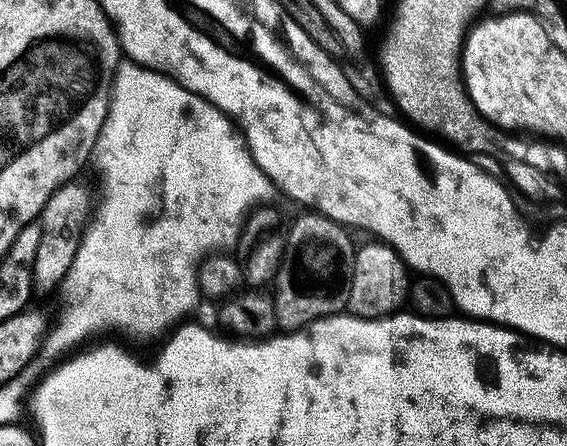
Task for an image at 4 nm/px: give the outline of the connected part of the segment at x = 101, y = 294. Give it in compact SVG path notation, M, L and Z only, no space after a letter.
M121 62L116 68L116 77L112 83L112 101L108 103L108 117L96 139L94 158L100 162L100 168L104 171L104 202L101 206L99 203L92 223L85 229L85 235L80 240L78 254L70 266L66 281L66 289L68 288L73 300L69 302L68 309L64 312L64 318L57 325L56 323L53 325L52 331L41 344L38 353L41 361L43 359L52 360L51 362L59 361L65 354L71 353L77 346L83 345L85 343L83 340L87 336L92 336L95 332L104 332L107 328L130 328L136 332L148 334L156 334L166 328L168 328L167 330L175 329L181 321L191 317L188 315L195 310L196 303L201 303L200 288L196 284L196 269L200 261L207 254L231 249L240 239L248 213L253 208L263 205L267 201L264 199L274 192L272 181L256 165L252 153L248 151L244 143L243 135L229 117L217 110L209 100L203 100L198 94L186 90L182 85L171 80L169 76L131 62Z

